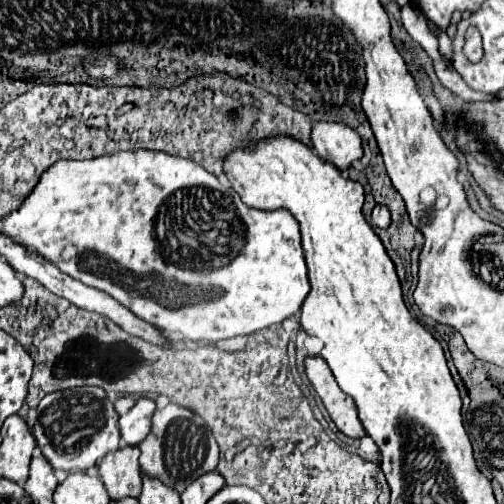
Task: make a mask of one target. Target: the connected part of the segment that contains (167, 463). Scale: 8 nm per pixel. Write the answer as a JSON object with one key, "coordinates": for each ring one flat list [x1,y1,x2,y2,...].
{"coordinates":[[169,403,165,409,155,411,151,433,139,443,139,449,141,449,139,459,141,471,147,473,149,477,161,479,179,493,203,473,213,471,219,461,219,445,207,431,205,421,197,413,175,403]]}

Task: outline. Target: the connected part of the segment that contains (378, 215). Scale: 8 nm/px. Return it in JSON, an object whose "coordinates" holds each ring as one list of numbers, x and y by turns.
{"coordinates":[[377,205,377,207,373,209,371,223,373,223,375,227,379,227,379,229,387,229,387,227,391,225,391,213,389,213,389,209,387,209,385,205]]}

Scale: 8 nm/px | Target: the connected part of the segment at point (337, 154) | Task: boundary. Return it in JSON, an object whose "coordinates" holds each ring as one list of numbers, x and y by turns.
{"coordinates":[[313,121,311,145,321,159,333,163,341,171,363,155,361,137,345,123,335,121]]}

